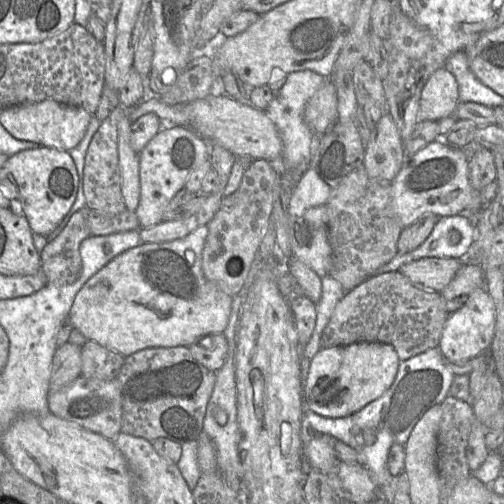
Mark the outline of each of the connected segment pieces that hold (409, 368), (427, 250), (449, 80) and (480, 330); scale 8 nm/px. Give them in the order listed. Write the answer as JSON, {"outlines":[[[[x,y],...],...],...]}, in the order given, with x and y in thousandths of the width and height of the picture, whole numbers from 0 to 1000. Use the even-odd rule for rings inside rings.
{"outlines":[[[[829,702],[796,716],[776,768],[756,788],[698,823],[677,829],[641,827],[601,808],[603,845],[609,843],[621,857],[657,865],[704,891],[712,921],[736,938],[754,970],[756,990],[766,994],[776,994],[788,952],[768,927],[776,885],[782,879],[806,883],[839,821],[857,806],[875,802],[891,786],[891,774],[903,750],[895,734],[875,738],[869,728],[857,728],[861,724],[857,708]]],[[[915,427],[871,433],[849,472],[825,494],[808,502],[790,502],[768,524],[754,530],[740,548],[790,538],[804,524],[837,512],[903,512],[917,524],[919,510],[942,478],[942,448]],[[899,460],[913,464],[907,484],[893,480]]],[[[885,133],[865,139],[845,161],[827,226],[829,240],[871,240],[899,230],[911,204],[911,173]]],[[[964,571],[940,577],[927,599],[887,631],[871,681],[883,712],[897,720],[923,720],[970,692],[982,663],[984,615]]]]}

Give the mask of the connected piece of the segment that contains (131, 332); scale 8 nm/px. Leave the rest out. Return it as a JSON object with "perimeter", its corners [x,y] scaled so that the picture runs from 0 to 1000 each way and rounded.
{"perimeter":[[[403,446],[389,452],[363,472],[321,482],[282,482],[280,486],[258,492],[224,512],[194,540],[181,548],[153,579],[133,631],[145,653],[153,653],[173,677],[190,679],[200,687],[236,700],[244,708],[258,706],[260,702],[290,690],[351,687],[373,688],[397,669],[413,663],[440,661],[452,643],[462,591],[444,581],[429,563],[413,558],[403,544],[401,496],[411,466],[413,450]]]}

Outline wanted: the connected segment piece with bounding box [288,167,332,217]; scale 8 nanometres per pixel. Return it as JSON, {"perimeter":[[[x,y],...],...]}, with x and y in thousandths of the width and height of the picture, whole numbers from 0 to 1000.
{"perimeter":[[[611,331],[575,391],[571,405],[573,431],[595,431],[613,413],[645,407],[657,375],[623,335]]]}

